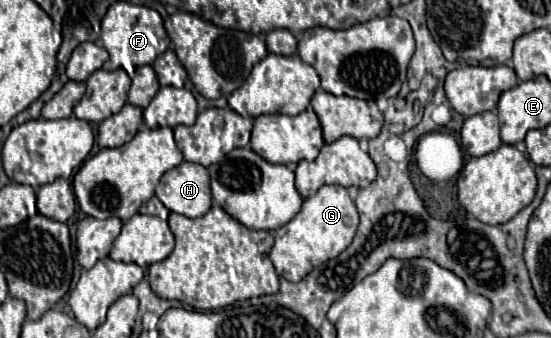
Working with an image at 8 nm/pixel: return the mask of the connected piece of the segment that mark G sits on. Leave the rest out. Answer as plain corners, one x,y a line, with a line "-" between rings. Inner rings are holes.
324,185
316,191
316,195
304,201
302,209
292,221
274,231
274,247
270,251
270,261
280,277
298,283
314,267
320,267
328,259
338,257
338,253
342,253
342,249
346,249
354,239
356,229
358,211
348,197
348,191
340,185

